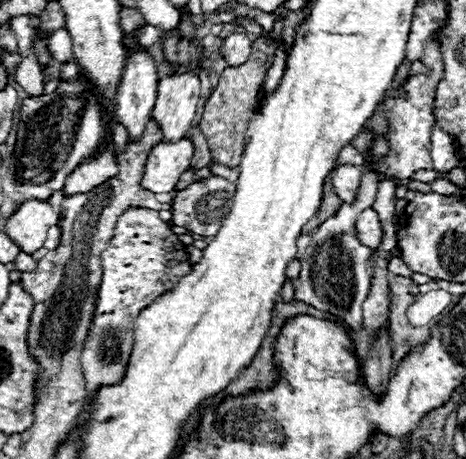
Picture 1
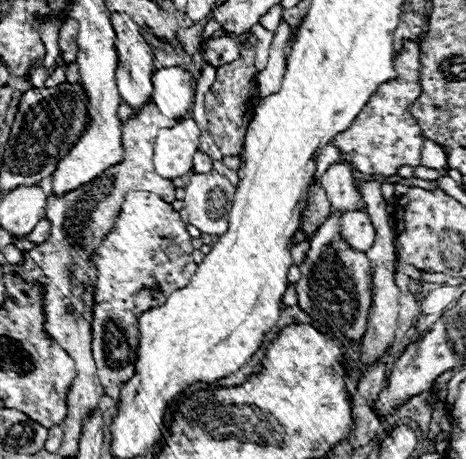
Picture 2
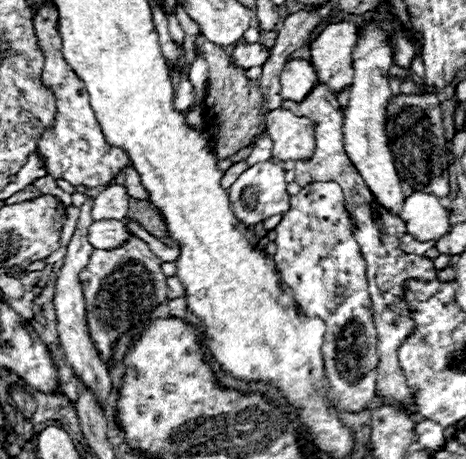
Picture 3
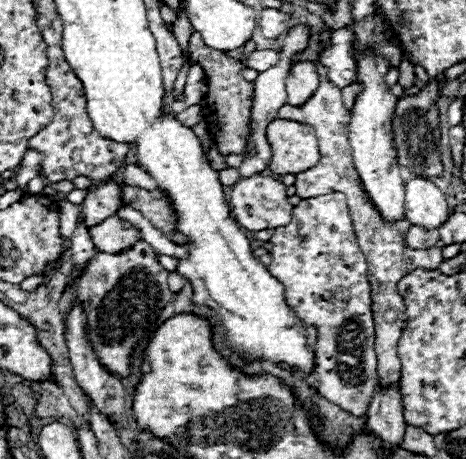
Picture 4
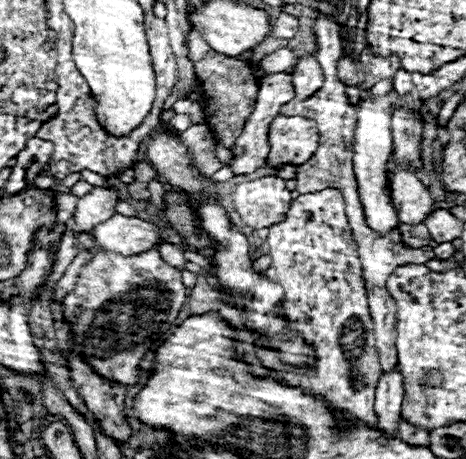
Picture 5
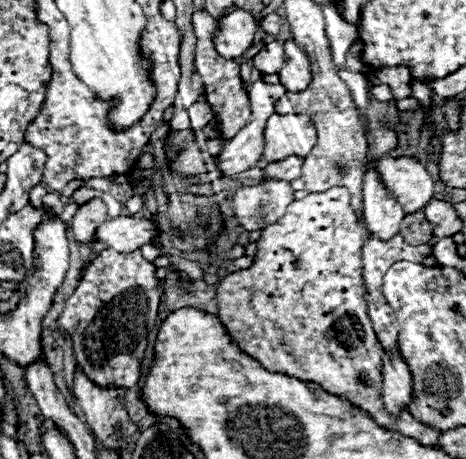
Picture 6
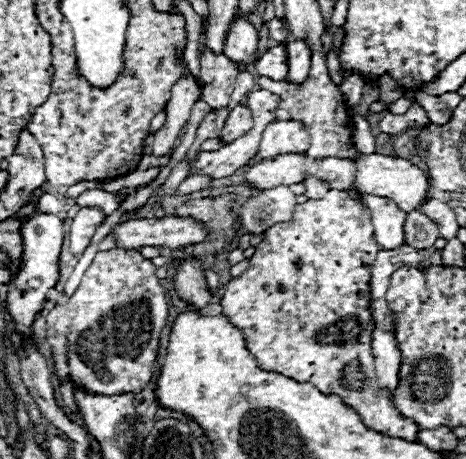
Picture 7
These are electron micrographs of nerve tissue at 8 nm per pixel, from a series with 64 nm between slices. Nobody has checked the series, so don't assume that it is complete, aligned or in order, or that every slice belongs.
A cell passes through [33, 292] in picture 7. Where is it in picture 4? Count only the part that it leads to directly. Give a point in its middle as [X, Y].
[10, 342]

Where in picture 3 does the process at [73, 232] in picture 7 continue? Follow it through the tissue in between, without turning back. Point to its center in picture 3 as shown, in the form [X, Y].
[111, 205]

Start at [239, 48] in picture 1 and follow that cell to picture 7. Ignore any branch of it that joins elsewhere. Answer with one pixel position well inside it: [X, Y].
[275, 64]

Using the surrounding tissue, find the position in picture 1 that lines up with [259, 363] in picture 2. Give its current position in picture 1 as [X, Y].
[262, 358]

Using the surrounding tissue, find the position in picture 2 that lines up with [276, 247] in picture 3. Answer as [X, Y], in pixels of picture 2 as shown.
[195, 256]

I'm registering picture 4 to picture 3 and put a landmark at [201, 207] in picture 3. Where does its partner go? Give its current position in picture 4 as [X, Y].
[203, 202]

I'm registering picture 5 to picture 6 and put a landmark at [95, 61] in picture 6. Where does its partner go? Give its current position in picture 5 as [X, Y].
[98, 62]

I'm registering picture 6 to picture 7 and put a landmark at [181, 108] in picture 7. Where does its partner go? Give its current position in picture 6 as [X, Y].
[184, 112]

